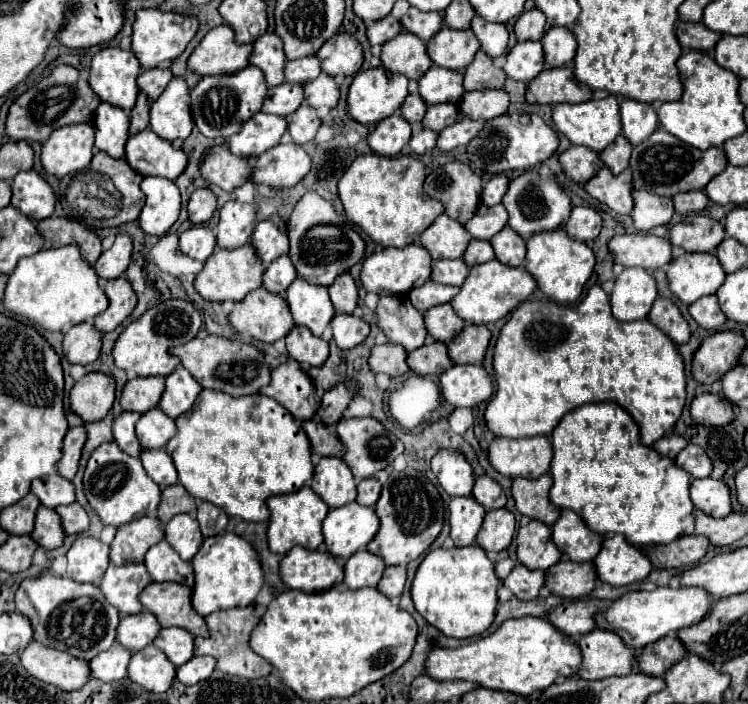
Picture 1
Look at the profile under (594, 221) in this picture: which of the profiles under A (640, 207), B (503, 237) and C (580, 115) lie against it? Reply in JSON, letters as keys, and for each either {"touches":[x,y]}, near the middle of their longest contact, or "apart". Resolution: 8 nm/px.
{"A":"apart","B":"apart","C":"apart"}

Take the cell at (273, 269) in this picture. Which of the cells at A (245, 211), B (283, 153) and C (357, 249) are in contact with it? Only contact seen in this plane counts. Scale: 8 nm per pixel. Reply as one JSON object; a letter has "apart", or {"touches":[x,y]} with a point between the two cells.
{"A":"apart","B":"apart","C":{"touches":[293,264]}}

